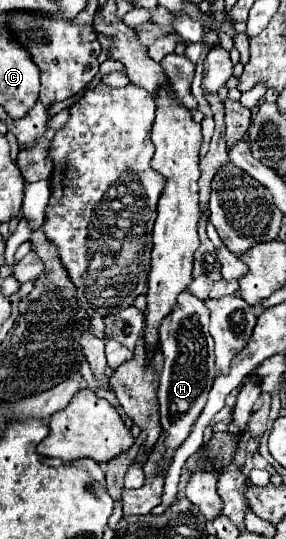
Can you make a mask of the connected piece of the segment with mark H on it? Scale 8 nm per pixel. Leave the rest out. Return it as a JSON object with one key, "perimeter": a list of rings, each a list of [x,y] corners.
{"perimeter":[[[187,291],[179,293],[175,309],[163,319],[159,327],[159,341],[161,341],[165,363],[159,377],[157,399],[159,399],[161,427],[167,431],[167,439],[165,439],[167,453],[163,463],[169,465],[175,449],[187,439],[191,427],[201,415],[207,401],[207,393],[211,389],[211,381],[217,375],[213,337],[209,335],[209,313],[205,303]]]}

